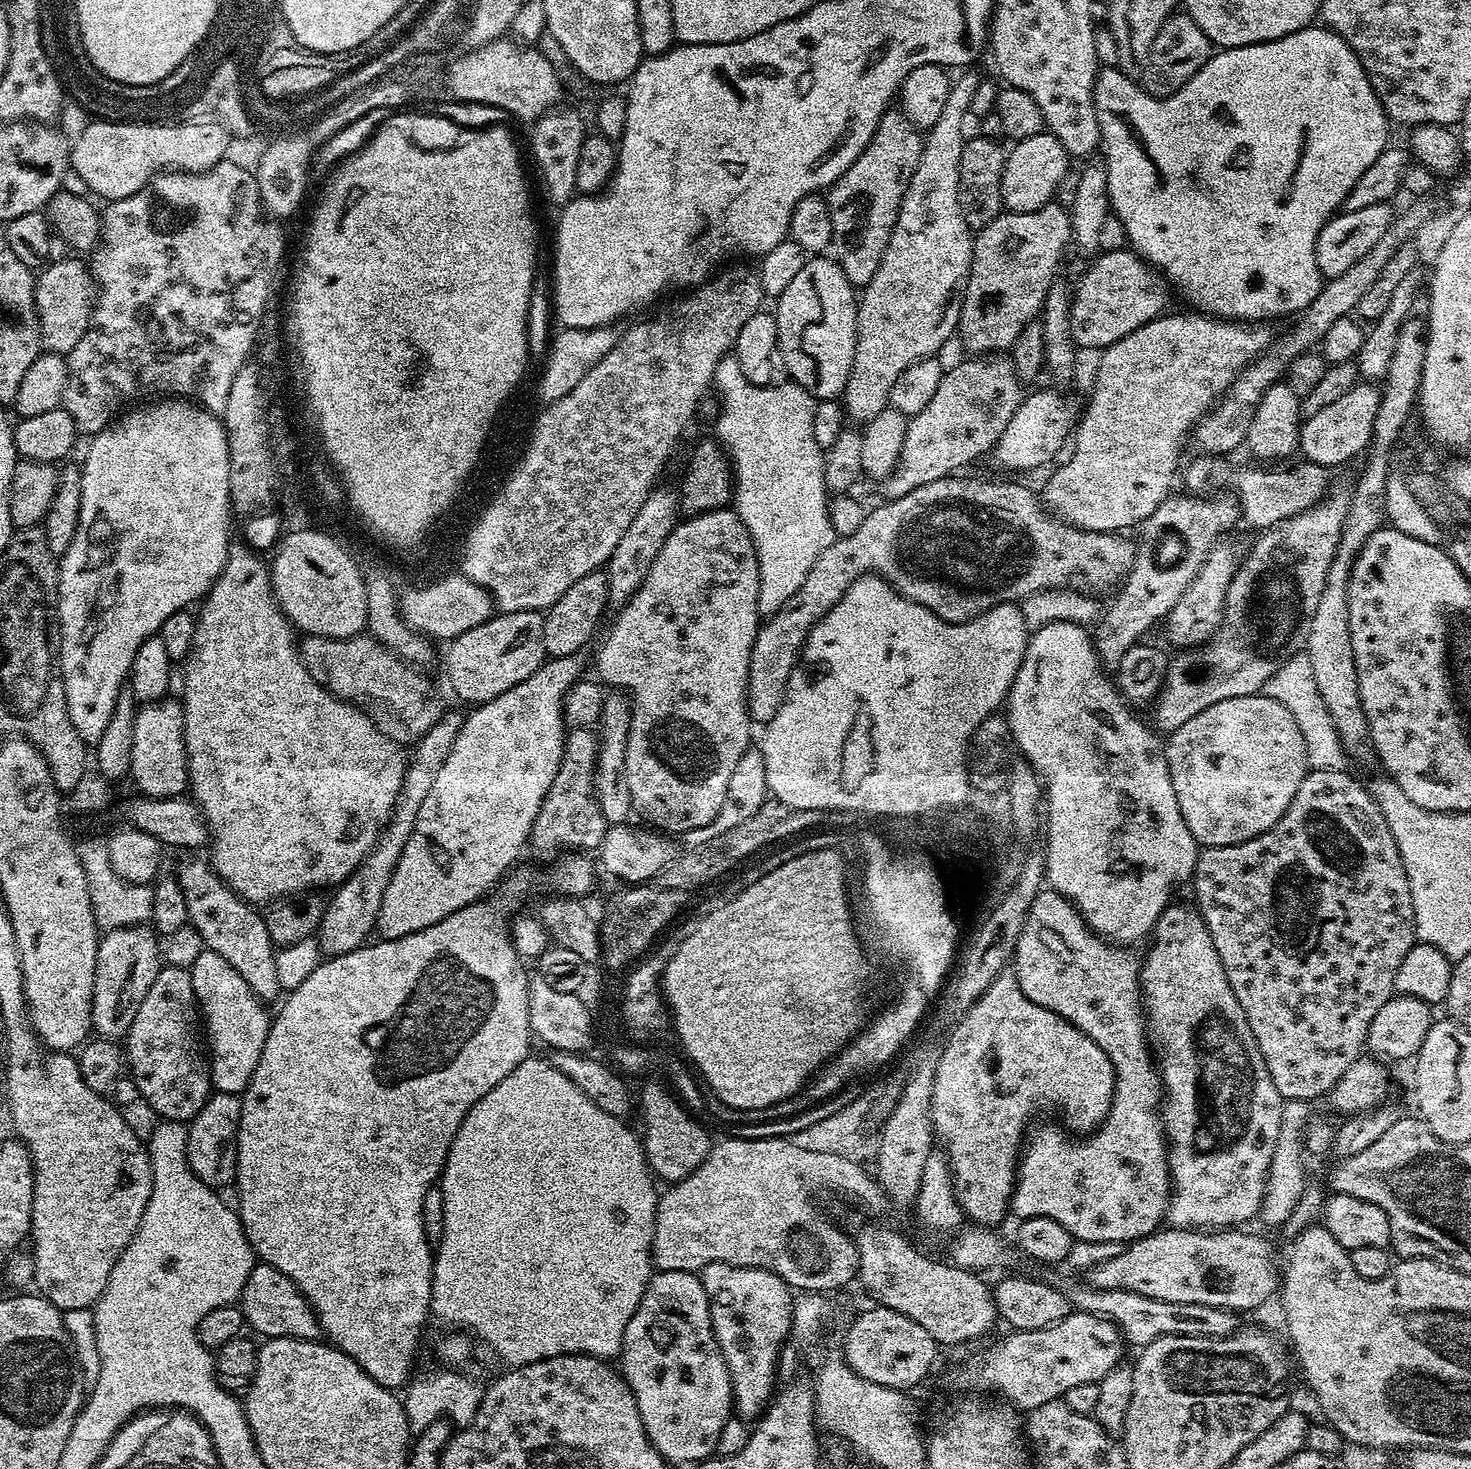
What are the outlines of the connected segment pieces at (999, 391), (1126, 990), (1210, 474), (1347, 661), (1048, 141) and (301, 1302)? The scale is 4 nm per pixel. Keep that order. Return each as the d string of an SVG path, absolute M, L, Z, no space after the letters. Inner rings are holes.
M1004 354L964 359L968 360L945 371L942 382L938 382L938 390L934 393L934 398L930 398L926 410L909 419L906 442L902 442L900 451L900 461L896 464L896 469L889 472L882 481L885 492L883 495L887 499L897 500L902 498L902 494L910 494L910 490L918 490L918 486L926 486L930 482L938 482L959 473L964 470L960 468L966 467L971 460L976 460L987 452L989 455L995 449L998 438L1002 438L1006 426L1010 426L1010 418L1014 418L1022 399L1022 383L1016 376L1011 359Z
M1041 890L1034 898L1024 923L1024 929L1018 938L1018 946L1016 947L1014 957L1016 981L1020 983L1020 989L1024 991L1026 998L1030 998L1030 1002L1038 1002L1038 1006L1042 1006L1046 1010L1054 1010L1054 1014L1066 1018L1071 1024L1078 1026L1078 1030L1086 1033L1091 1040L1098 1042L1098 1046L1102 1046L1102 1050L1110 1058L1110 1062L1116 1071L1116 1089L1114 1090L1114 1098L1110 1106L1110 1114L1095 1132L1085 1135L1083 1138L1068 1138L1072 1140L1036 1140L1032 1145L1029 1143L1023 1149L1018 1165L1016 1184L1010 1205L1011 1215L1016 1215L1016 1218L1020 1220L1034 1218L1035 1216L1054 1218L1054 1222L1062 1222L1062 1226L1066 1226L1066 1230L1071 1234L1073 1241L1085 1240L1086 1242L1118 1243L1123 1245L1125 1242L1141 1240L1144 1236L1150 1235L1151 1232L1157 1231L1165 1223L1168 1214L1170 1173L1168 1170L1168 1146L1160 1113L1162 1108L1162 1081L1160 1079L1160 1069L1157 1061L1154 1059L1153 1049L1150 1047L1150 1033L1146 1027L1146 1013L1142 1007L1140 966L1141 961L1138 958L1136 960L1132 950L1124 946L1117 946L1105 940L1104 937L1097 936L1088 927L1088 923L1084 920L1084 915L1078 911L1076 905L1072 901L1067 900L1066 897L1061 896L1060 893L1051 890Z
M1200 454L1195 457L1182 472L1182 484L1192 494L1218 494L1223 490L1231 490L1240 506L1243 523L1249 524L1255 530L1263 530L1290 518L1307 508L1315 508L1323 501L1330 491L1328 484L1329 469L1320 464L1299 462L1286 472L1267 472L1267 467L1235 468L1231 459L1224 456ZM1233 488L1233 489L1232 489Z
M1417 298L1412 307L1412 315L1402 322L1402 330L1398 332L1398 342L1394 354L1390 358L1390 370L1386 373L1380 388L1378 414L1374 414L1374 430L1372 442L1367 449L1368 465L1360 476L1356 488L1351 491L1352 502L1348 507L1346 518L1342 522L1342 534L1336 547L1334 558L1326 574L1326 586L1322 588L1322 598L1318 598L1318 607L1310 622L1310 638L1306 654L1310 658L1310 666L1314 670L1314 683L1318 686L1318 694L1322 694L1322 702L1326 702L1326 710L1330 710L1330 718L1334 722L1336 732L1344 744L1345 753L1356 756L1373 755L1371 739L1368 735L1368 719L1360 697L1360 679L1358 666L1354 662L1354 646L1350 646L1350 602L1348 587L1350 574L1354 570L1354 562L1366 542L1370 542L1370 534L1385 527L1386 519L1386 482L1389 469L1388 455L1396 444L1401 443L1404 427L1408 419L1413 419L1414 409L1418 404L1420 383L1422 382L1422 366L1426 366L1426 342L1428 341L1427 299Z
M1045 130L1034 138L1022 138L1007 149L1002 170L1002 202L1009 212L1033 212L1053 203L1056 191L1068 172L1070 157L1058 137Z
M263 1262L253 1267L250 1278L246 1278L244 1292L238 1301L244 1309L244 1318L249 1329L261 1332L261 1337L289 1336L299 1340L320 1340L322 1329L320 1317L308 1304L307 1298L296 1289L296 1283L274 1266Z

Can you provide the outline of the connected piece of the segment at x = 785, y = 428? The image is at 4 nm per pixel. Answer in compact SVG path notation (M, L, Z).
M735 355L724 356L712 379L718 397L715 439L722 445L732 466L734 477L734 511L746 526L758 558L760 589L758 610L761 617L773 616L806 582L810 566L818 562L818 554L838 539L830 522L830 493L824 481L825 453L814 442L814 406L816 400L800 384L754 385L739 368Z

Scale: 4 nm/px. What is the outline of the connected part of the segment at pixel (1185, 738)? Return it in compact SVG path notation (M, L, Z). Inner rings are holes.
M1263 694L1226 698L1226 702L1206 706L1202 714L1194 714L1190 722L1182 722L1167 737L1166 751L1168 773L1174 782L1174 794L1178 794L1182 818L1186 818L1186 826L1190 826L1197 845L1204 848L1234 846L1270 830L1286 814L1286 806L1290 806L1294 794L1298 794L1298 786L1302 786L1310 771L1306 742L1302 730L1298 730L1298 722L1294 722L1294 714L1282 702L1274 702L1274 698Z

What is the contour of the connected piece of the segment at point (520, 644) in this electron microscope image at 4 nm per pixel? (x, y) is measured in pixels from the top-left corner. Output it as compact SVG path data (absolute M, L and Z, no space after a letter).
M543 611L500 612L482 622L482 626L474 626L474 630L466 630L466 634L455 636L447 645L448 653L444 656L444 672L448 675L453 694L465 700L468 706L479 706L498 698L498 694L506 694L510 686L518 686L518 682L530 678L530 674L534 674L534 670L538 670L546 659L542 642L543 625Z

